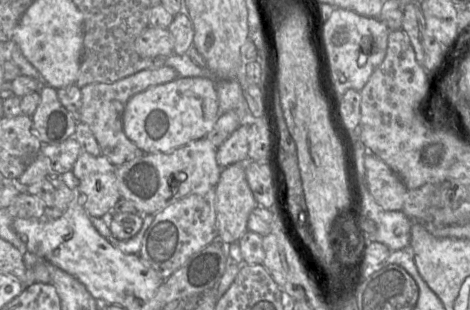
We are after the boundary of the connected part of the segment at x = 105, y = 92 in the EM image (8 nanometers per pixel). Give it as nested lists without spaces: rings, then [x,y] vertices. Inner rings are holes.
[[[163,66],[157,69],[141,70],[113,83],[92,83],[80,88],[82,95],[82,109],[80,119],[82,122],[89,126],[95,138],[97,139],[101,149],[101,155],[108,158],[114,166],[118,166],[125,162],[134,160],[145,154],[142,149],[140,149],[126,136],[123,129],[123,114],[129,99],[135,94],[148,89],[149,87],[173,81],[178,77],[178,73],[175,69],[172,67]]]

